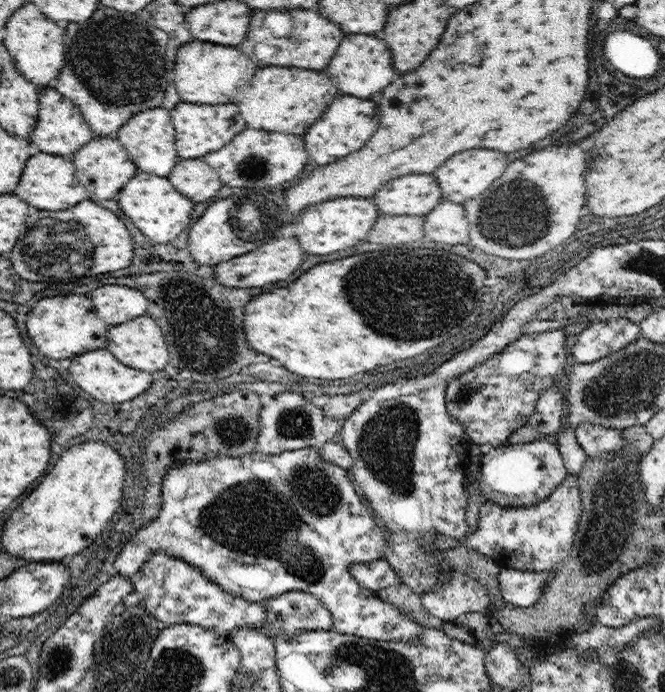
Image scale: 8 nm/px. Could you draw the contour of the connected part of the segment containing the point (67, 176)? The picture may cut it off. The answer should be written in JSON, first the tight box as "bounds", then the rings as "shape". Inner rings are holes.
{"bounds":[16,154,86,210],"shape":[[[36,154],[28,160],[22,180],[16,188],[16,194],[26,200],[30,206],[36,206],[40,210],[66,210],[70,206],[76,206],[86,198],[84,186],[74,178],[74,163],[62,156],[54,154]]]}

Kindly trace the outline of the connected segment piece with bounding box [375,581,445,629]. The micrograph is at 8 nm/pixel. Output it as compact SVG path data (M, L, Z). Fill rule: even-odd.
M393 581L388 588L382 588L382 590L376 591L375 594L382 602L394 604L400 611L420 623L423 628L442 629L445 624L445 621L427 612L421 602L420 595L414 593L404 583Z

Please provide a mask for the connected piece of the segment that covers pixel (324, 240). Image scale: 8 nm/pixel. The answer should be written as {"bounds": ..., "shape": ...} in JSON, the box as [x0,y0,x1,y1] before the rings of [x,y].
{"bounds":[294,197,378,254],"shape":[[[340,197],[328,200],[324,204],[316,204],[310,212],[300,212],[298,220],[294,220],[294,236],[300,242],[300,248],[308,254],[332,254],[342,248],[354,246],[358,240],[364,240],[376,222],[378,210],[372,202],[362,197]]]}

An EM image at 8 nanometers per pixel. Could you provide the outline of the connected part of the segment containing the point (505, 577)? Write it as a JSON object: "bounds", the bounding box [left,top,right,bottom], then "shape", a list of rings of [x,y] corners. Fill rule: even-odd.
{"bounds":[499,567,554,608],"shape":[[[501,567],[499,569],[499,583],[502,596],[508,607],[530,608],[540,600],[546,584],[554,580],[554,569],[545,571],[527,571],[515,568]]]}

